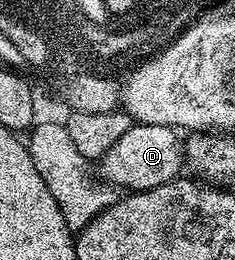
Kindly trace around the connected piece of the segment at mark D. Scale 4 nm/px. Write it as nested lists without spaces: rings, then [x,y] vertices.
[[[134,122],[133,127],[127,129],[127,133],[123,133],[123,137],[119,137],[119,141],[115,141],[115,145],[111,145],[111,149],[107,149],[105,156],[100,159],[99,167],[102,171],[100,174],[114,188],[126,187],[124,190],[129,193],[155,189],[155,185],[163,185],[167,181],[178,178],[182,174],[183,139],[180,139],[177,135],[180,134],[167,125],[147,125],[146,123]]]

